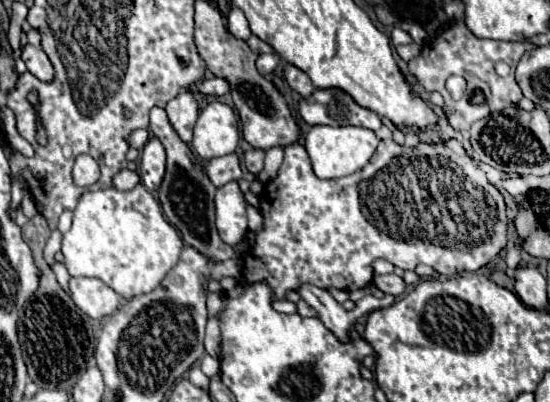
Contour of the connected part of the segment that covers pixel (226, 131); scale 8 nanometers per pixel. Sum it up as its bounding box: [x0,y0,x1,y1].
[191,101,239,159]

